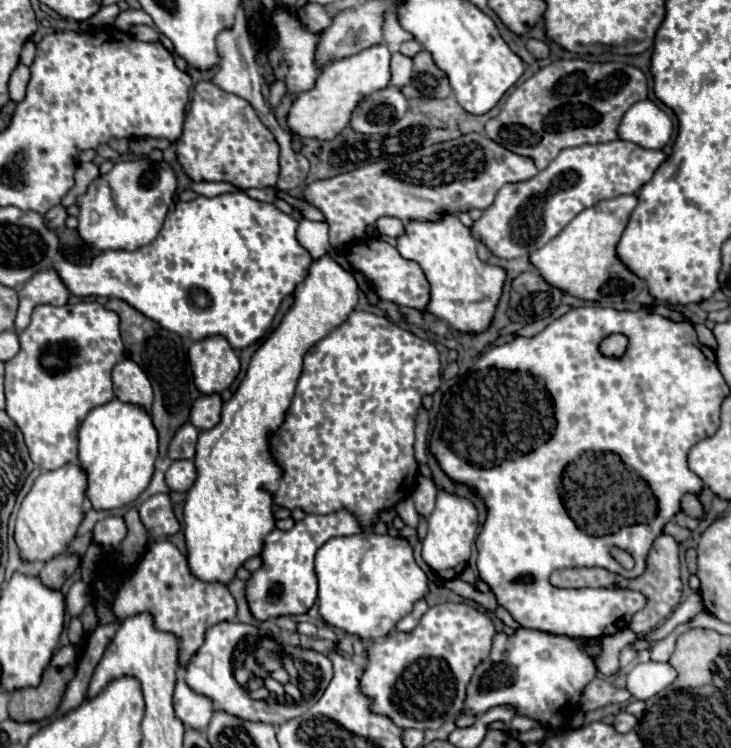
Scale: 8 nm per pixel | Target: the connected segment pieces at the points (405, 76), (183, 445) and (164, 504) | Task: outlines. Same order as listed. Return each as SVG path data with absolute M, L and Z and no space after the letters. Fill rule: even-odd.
M395 52L391 56L391 84L397 88L403 88L411 82L411 58Z
M193 424L181 426L169 444L169 458L171 460L191 460L195 456L197 436L199 436L199 430Z
M155 494L143 502L139 516L149 534L175 534L179 530L179 522L173 516L173 506L167 494Z

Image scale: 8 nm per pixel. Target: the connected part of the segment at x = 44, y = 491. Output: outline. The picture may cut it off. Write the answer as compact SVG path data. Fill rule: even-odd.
M65 464L53 472L41 472L25 496L17 522L15 522L15 542L19 546L19 554L27 562L49 562L59 554L65 554L69 542L77 534L77 528L83 520L81 504L85 498L87 478L79 464Z

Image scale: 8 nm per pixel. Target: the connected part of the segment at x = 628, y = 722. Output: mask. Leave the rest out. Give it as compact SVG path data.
M619 712L619 714L615 716L613 728L615 728L617 732L629 732L629 730L633 730L635 724L637 724L637 718L635 718L635 716L631 716L631 714L627 714L627 712Z

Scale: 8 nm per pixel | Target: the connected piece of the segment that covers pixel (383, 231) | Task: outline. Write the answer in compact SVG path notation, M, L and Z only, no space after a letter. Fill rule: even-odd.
M381 216L377 220L377 230L381 236L391 236L391 238L397 238L403 234L403 222L401 220L395 220L393 216Z

